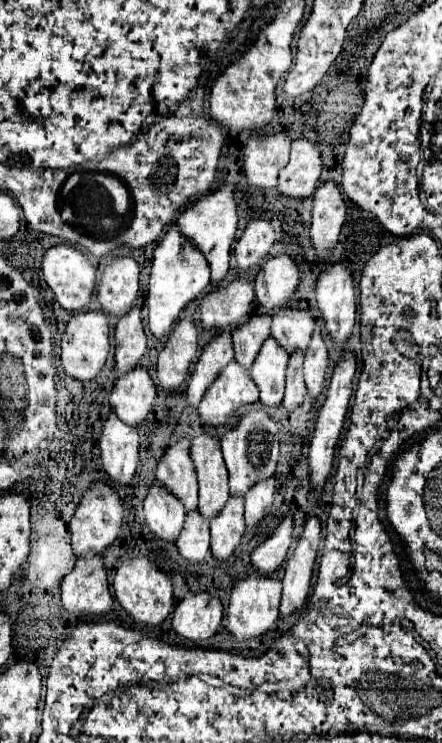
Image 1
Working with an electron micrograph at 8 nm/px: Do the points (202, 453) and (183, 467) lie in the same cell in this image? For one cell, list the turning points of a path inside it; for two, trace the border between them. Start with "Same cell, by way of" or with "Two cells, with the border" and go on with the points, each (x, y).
Two cells, with the border (192, 440), (190, 454), (193, 463), (195, 464), (199, 484), (198, 510)

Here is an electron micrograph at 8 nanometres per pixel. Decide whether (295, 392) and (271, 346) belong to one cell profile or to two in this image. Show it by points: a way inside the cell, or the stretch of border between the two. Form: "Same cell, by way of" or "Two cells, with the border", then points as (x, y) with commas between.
Two cells, with the border (281, 409), (281, 403), (283, 402), (284, 390), (286, 385), (286, 370), (288, 367), (290, 354)

